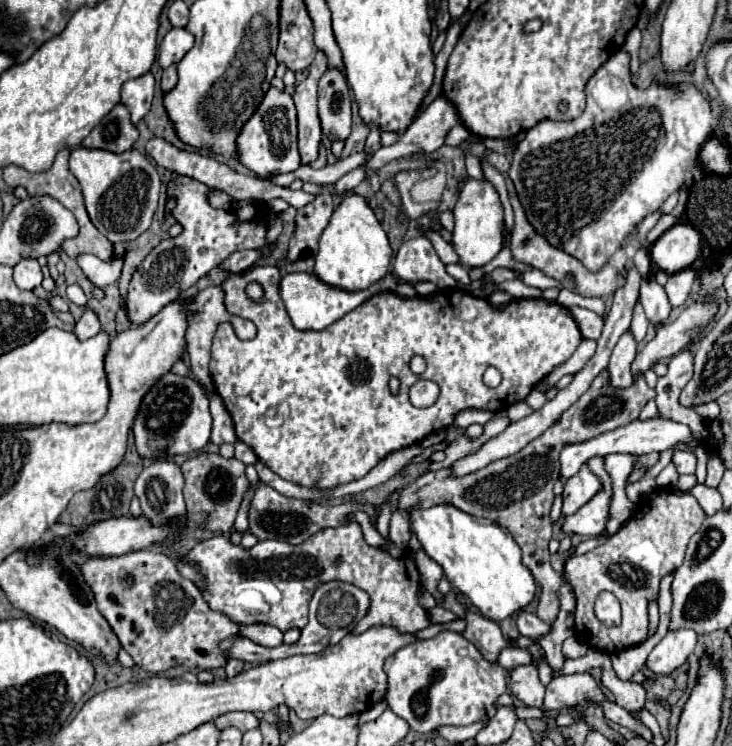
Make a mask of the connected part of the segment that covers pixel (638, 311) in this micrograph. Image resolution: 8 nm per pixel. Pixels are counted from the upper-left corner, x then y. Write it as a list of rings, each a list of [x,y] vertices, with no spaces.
[[[636,301],[636,307],[634,307],[634,319],[632,319],[632,327],[630,331],[636,335],[636,341],[642,341],[644,335],[646,335],[646,329],[648,329],[648,319],[644,315],[644,309],[642,309],[642,303]]]

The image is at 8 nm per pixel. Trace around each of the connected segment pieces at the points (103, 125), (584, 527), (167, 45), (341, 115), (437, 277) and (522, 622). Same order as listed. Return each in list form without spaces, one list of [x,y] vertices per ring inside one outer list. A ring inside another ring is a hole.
[[[116,105],[82,141],[86,149],[104,149],[112,153],[124,153],[132,149],[138,139],[136,127],[130,123],[128,109],[124,105]]]
[[[592,457],[588,461],[588,467],[592,473],[600,475],[600,479],[604,483],[604,491],[600,491],[600,495],[596,495],[592,501],[588,501],[574,515],[564,517],[560,529],[566,535],[596,537],[596,535],[600,535],[600,531],[604,531],[604,523],[608,519],[608,499],[612,495],[612,485],[610,485],[608,473],[604,471],[604,463],[600,457]]]
[[[170,29],[158,47],[160,67],[170,67],[178,63],[194,47],[194,35],[186,29]]]
[[[326,71],[318,83],[318,109],[322,121],[322,133],[330,141],[348,139],[352,117],[350,117],[350,89],[346,77],[340,71]]]
[[[426,237],[408,239],[400,247],[392,263],[392,275],[398,279],[398,283],[408,285],[430,281],[440,289],[456,287],[456,281],[452,277],[442,277],[442,263]]]
[[[522,611],[522,613],[518,615],[516,625],[518,625],[518,631],[520,631],[524,637],[532,639],[532,641],[538,641],[538,639],[542,639],[542,637],[546,637],[546,635],[550,633],[550,623],[542,621],[542,619],[538,619],[536,615],[526,613],[526,611]]]

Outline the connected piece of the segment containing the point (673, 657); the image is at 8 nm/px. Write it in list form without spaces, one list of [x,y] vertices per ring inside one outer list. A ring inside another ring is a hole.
[[[692,629],[668,631],[664,635],[664,639],[652,649],[652,653],[648,657],[648,669],[656,675],[672,673],[694,651],[696,639],[698,639],[698,635]]]

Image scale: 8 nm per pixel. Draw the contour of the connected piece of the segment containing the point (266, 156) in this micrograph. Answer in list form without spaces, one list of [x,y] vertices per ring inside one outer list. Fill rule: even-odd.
[[[270,87],[256,107],[254,115],[242,125],[236,137],[236,153],[242,165],[260,177],[272,175],[272,171],[296,171],[300,167],[298,139],[296,139],[296,109],[292,95]]]

